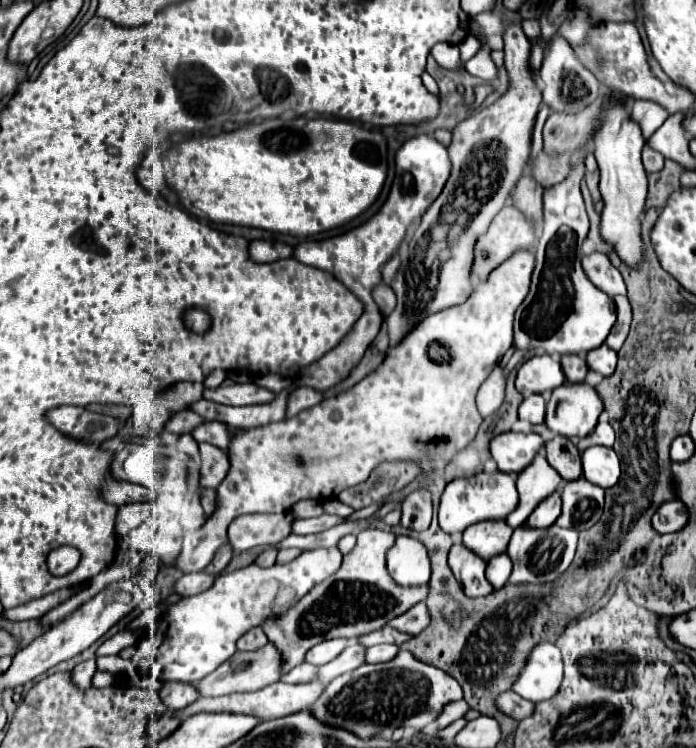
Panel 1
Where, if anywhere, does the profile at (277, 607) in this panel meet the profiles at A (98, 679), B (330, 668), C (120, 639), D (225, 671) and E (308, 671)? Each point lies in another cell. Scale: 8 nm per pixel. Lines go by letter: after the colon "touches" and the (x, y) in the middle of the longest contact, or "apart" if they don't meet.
A: touches (108, 671)
B: apart
C: touches (107, 654)
D: touches (217, 667)
E: apart

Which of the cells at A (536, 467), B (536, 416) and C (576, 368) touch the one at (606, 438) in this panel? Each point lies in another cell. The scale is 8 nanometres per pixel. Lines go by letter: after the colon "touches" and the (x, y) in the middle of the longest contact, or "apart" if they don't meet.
A: apart
B: apart
C: apart

